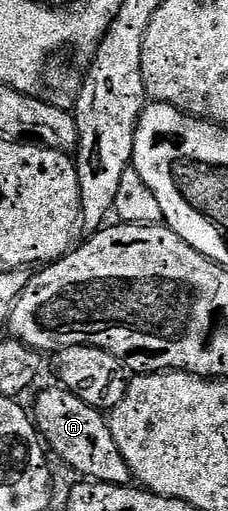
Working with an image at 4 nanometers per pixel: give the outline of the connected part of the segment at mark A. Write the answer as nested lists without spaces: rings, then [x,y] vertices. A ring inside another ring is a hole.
[[[56,387],[45,389],[33,401],[31,416],[41,434],[44,444],[51,450],[52,456],[70,465],[82,478],[91,481],[106,481],[112,485],[128,485],[131,474],[119,447],[109,430],[109,422],[102,410],[91,407],[79,399],[70,389]]]

